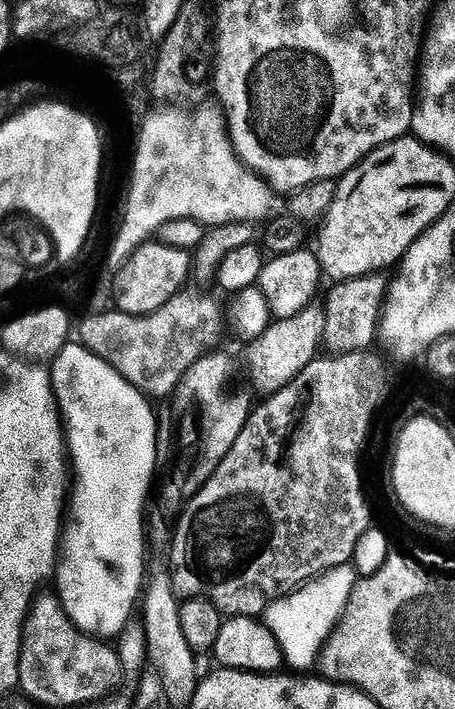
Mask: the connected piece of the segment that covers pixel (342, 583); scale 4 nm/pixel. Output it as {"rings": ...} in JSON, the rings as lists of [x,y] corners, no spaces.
{"rings":[[[343,564],[341,568],[330,570],[312,583],[305,584],[299,592],[277,600],[264,613],[263,623],[267,624],[279,642],[287,667],[297,668],[292,670],[300,674],[307,673],[304,672],[307,668],[317,667],[328,639],[348,611],[348,599],[352,597],[358,583],[354,569],[352,564]]]}

